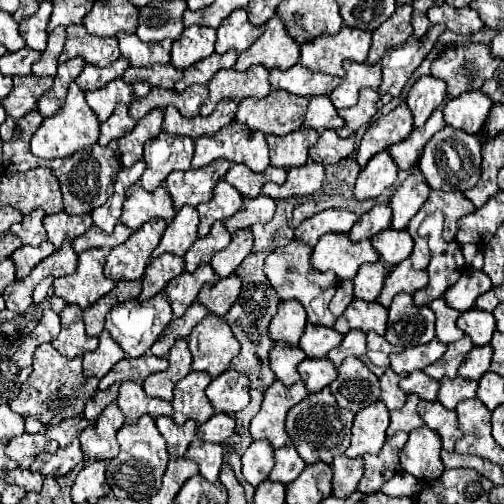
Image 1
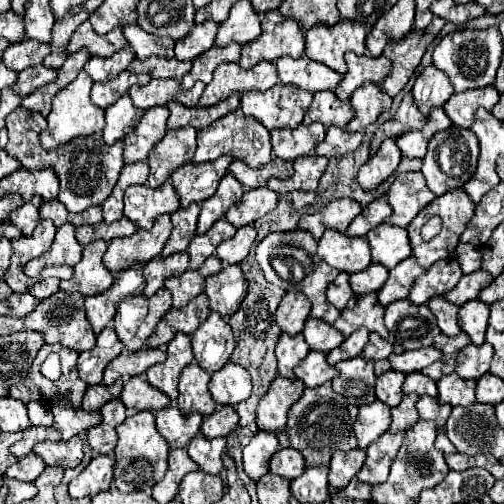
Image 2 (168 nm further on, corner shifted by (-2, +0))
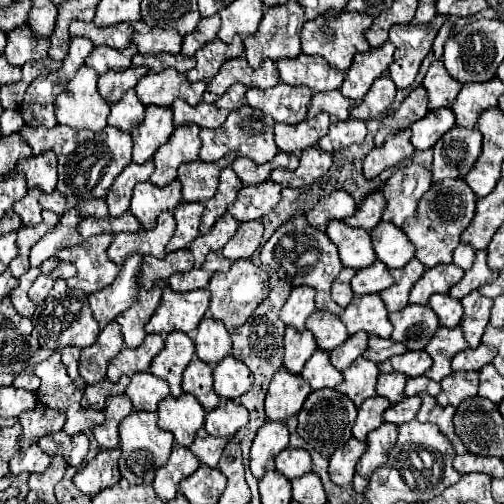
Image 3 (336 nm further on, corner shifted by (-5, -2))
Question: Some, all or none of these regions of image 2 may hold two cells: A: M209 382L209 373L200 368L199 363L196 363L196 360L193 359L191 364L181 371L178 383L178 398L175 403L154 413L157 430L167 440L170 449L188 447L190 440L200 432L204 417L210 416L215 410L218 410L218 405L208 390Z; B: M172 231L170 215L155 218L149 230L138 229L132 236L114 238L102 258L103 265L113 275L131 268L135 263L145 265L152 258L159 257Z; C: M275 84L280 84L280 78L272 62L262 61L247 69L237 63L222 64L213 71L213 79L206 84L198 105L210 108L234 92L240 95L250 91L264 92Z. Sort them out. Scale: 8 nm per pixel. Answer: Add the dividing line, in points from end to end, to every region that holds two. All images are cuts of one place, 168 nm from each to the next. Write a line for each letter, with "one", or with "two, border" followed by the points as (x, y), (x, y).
A: two, border (176, 403), (178, 409), (185, 415), (196, 411), (203, 417)
B: one
C: one

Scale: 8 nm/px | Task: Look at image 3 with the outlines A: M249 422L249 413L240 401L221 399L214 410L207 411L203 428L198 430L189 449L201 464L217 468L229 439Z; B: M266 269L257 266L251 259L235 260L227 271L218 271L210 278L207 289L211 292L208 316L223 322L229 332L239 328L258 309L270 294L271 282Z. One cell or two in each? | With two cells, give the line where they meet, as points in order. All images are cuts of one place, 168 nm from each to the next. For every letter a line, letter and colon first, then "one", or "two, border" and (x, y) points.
A: two, border (203, 428), (211, 435), (229, 438)
B: one

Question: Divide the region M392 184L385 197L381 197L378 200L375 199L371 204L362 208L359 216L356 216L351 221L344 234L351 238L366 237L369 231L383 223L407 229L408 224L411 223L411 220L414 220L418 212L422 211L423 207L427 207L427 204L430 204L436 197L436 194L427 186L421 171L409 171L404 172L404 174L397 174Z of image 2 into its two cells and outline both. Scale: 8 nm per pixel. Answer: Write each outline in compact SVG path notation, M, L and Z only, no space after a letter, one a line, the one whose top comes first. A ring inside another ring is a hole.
M421 171L397 174L392 184L385 196L393 209L388 223L407 229L411 220L435 199L436 194L427 186Z
M386 197L375 199L371 204L362 208L359 216L356 216L351 221L344 234L351 238L366 237L367 233L373 228L383 223L388 223L391 213L393 213L393 209L391 209L391 205L389 205Z

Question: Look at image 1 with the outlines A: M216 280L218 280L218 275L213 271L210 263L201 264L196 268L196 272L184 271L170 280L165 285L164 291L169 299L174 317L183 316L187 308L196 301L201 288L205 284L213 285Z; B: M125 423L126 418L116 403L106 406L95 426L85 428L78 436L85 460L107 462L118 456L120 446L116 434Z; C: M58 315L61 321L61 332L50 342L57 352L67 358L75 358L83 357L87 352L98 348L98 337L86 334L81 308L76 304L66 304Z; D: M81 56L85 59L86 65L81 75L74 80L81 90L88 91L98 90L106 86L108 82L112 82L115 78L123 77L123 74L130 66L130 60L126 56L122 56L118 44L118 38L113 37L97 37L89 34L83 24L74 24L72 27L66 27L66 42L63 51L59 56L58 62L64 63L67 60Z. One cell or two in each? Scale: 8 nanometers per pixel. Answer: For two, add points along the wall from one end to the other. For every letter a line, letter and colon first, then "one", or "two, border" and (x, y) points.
A: one
B: one
C: one
D: two, border (121, 55), (107, 65), (86, 64)

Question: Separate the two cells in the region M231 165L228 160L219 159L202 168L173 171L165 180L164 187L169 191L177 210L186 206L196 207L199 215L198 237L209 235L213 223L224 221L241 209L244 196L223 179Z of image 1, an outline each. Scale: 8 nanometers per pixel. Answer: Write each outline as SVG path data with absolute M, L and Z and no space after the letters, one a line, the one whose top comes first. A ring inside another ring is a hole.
M219 159L202 168L171 172L164 187L169 191L174 207L178 210L209 202L217 182L224 178L231 165L228 160Z
M225 179L219 180L213 189L211 200L196 206L199 215L198 237L209 235L213 223L224 221L227 217L236 214L241 209L243 197Z

